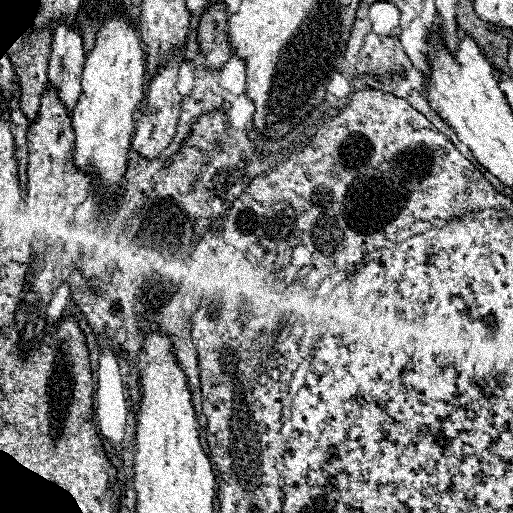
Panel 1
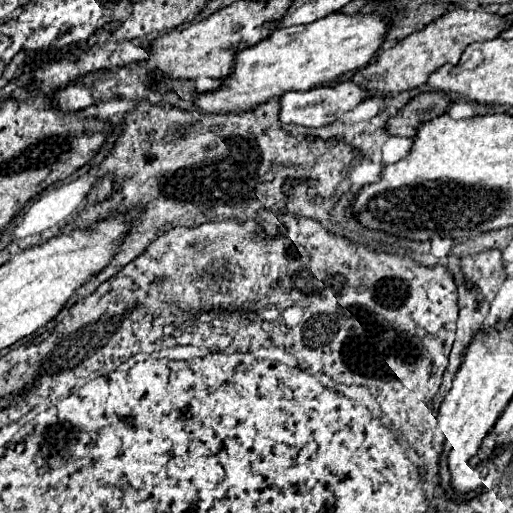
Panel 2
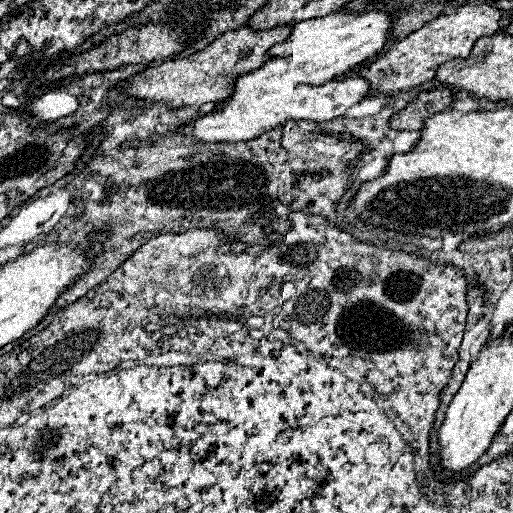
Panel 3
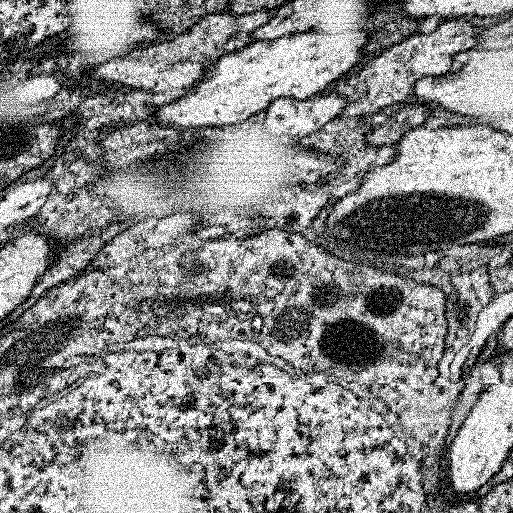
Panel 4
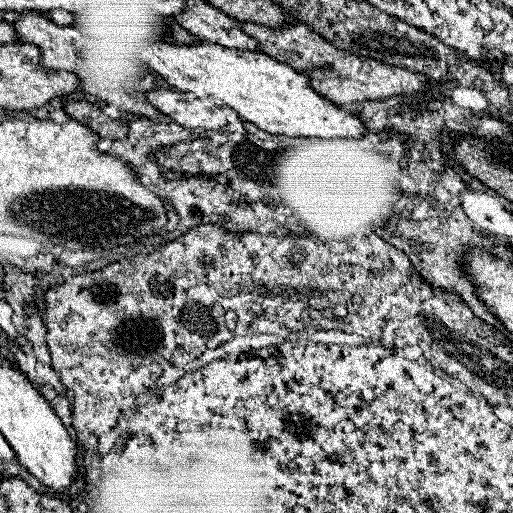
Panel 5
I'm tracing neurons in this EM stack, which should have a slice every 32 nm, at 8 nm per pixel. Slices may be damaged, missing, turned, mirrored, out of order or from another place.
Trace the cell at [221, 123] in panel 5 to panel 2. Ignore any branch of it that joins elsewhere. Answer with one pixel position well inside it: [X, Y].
[315, 108]

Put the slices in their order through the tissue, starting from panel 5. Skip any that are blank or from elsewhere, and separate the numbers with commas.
5, 4, 3, 2, 1

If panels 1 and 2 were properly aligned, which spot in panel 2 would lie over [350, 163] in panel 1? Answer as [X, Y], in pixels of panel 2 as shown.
[377, 293]

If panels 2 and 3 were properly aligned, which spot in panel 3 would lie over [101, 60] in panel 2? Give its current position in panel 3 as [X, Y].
[90, 66]

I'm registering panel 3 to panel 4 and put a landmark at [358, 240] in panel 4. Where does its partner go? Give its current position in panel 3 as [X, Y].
[376, 225]

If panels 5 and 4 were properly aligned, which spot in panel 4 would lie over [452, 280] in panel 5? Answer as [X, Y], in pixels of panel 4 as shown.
[53, 271]

